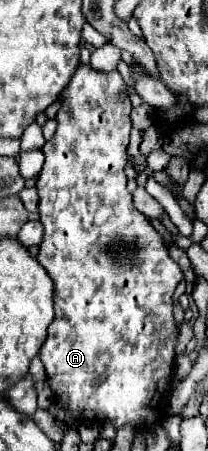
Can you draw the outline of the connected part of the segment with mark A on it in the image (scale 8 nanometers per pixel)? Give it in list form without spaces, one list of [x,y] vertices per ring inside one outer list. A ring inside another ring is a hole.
[[[79,64],[79,72],[75,72],[67,92],[61,96],[63,104],[55,118],[57,132],[43,146],[45,166],[39,174],[37,190],[45,236],[37,260],[55,284],[55,318],[49,324],[39,358],[57,406],[73,412],[83,422],[111,422],[115,430],[127,424],[147,430],[167,414],[175,346],[181,330],[181,324],[173,318],[171,298],[183,280],[183,272],[169,256],[151,220],[133,206],[133,196],[127,190],[123,170],[127,164],[132,104],[123,88],[119,72],[97,72],[89,64]],[[99,378],[103,380],[95,386]]]

